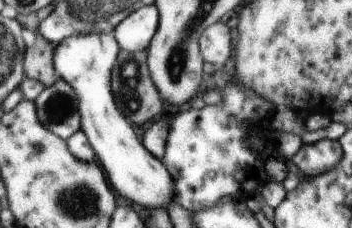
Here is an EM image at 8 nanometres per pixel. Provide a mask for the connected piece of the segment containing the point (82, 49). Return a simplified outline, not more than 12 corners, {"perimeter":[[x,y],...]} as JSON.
{"perimeter":[[114,33],[72,34],[55,71],[113,189],[139,208],[175,179],[115,103]]}

